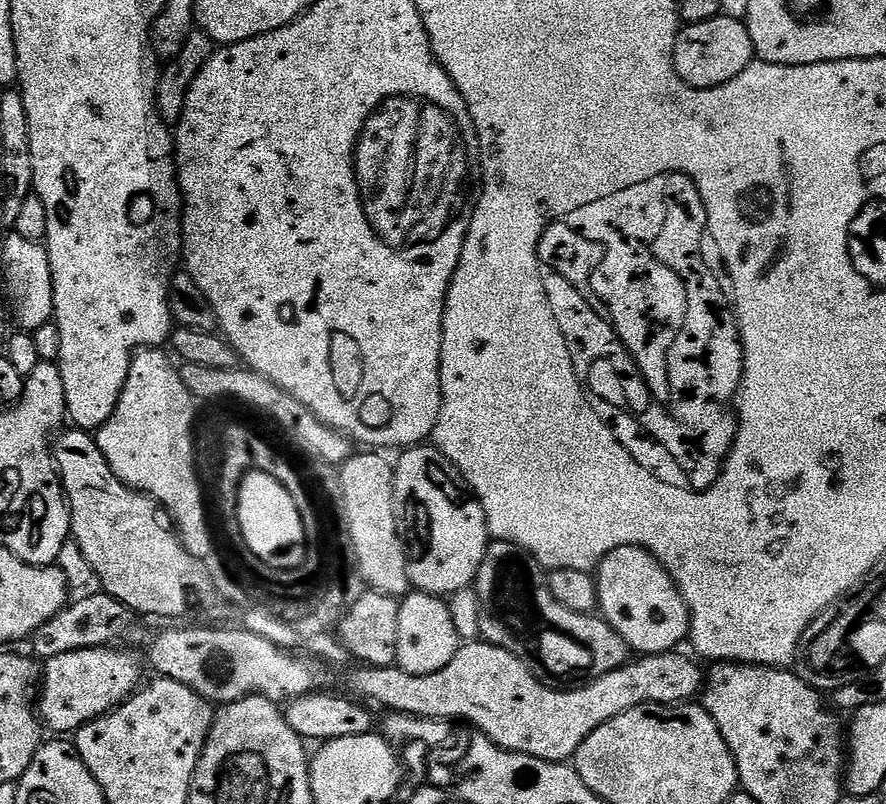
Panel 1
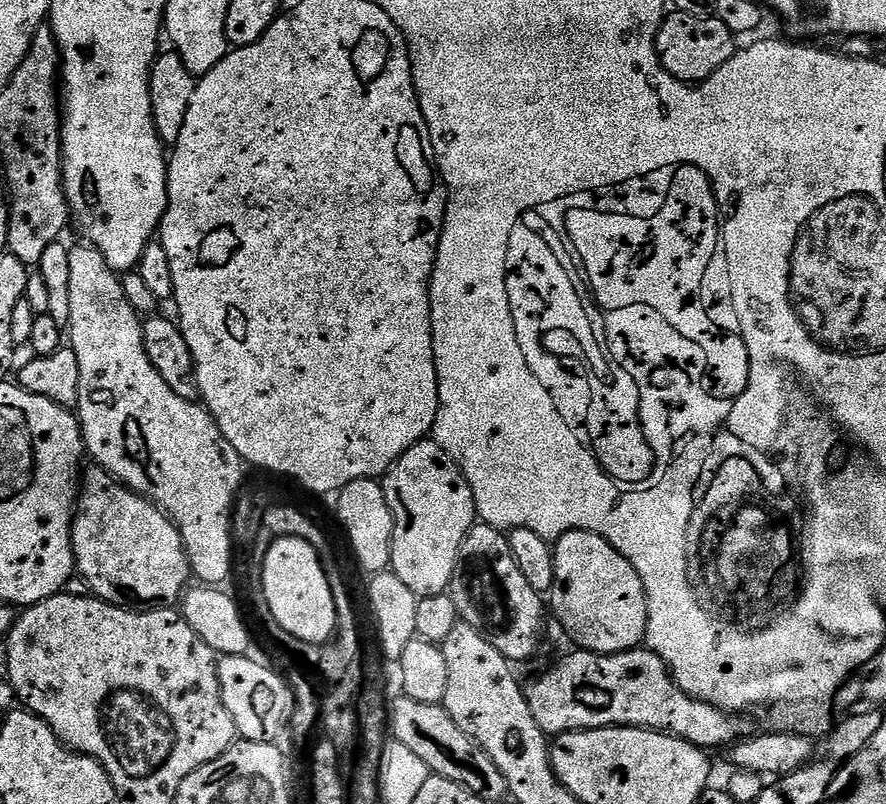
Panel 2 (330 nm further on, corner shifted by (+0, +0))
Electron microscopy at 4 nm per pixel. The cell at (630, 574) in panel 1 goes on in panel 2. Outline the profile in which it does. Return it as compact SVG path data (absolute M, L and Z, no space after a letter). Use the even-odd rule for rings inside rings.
M574 528L555 541L552 557L554 582L550 612L556 615L577 649L609 656L629 652L645 643L648 607L642 578L638 578L638 570L606 538Z

